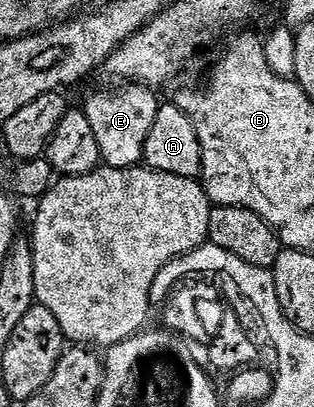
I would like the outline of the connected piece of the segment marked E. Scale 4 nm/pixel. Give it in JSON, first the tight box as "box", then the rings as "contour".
{"box":[84,85,160,169],"contour":[[[126,85],[123,91],[98,91],[84,104],[88,125],[96,133],[96,145],[100,145],[102,163],[107,167],[124,169],[137,167],[143,162],[144,145],[152,125],[156,122],[156,113],[160,106],[151,88],[141,85]]]}

